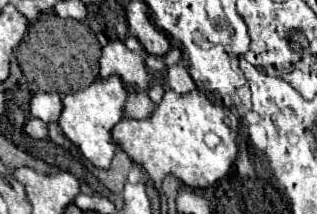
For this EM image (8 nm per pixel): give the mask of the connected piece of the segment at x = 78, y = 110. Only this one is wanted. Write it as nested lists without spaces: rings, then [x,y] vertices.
[[[110,75],[106,81],[96,79],[90,87],[76,91],[72,95],[66,95],[64,101],[64,111],[60,115],[58,125],[62,127],[64,135],[76,143],[82,151],[82,155],[92,161],[100,169],[108,169],[110,161],[116,151],[116,143],[112,139],[112,129],[120,119],[124,117],[124,105],[128,99],[128,91],[124,87],[124,81],[118,75]]]

